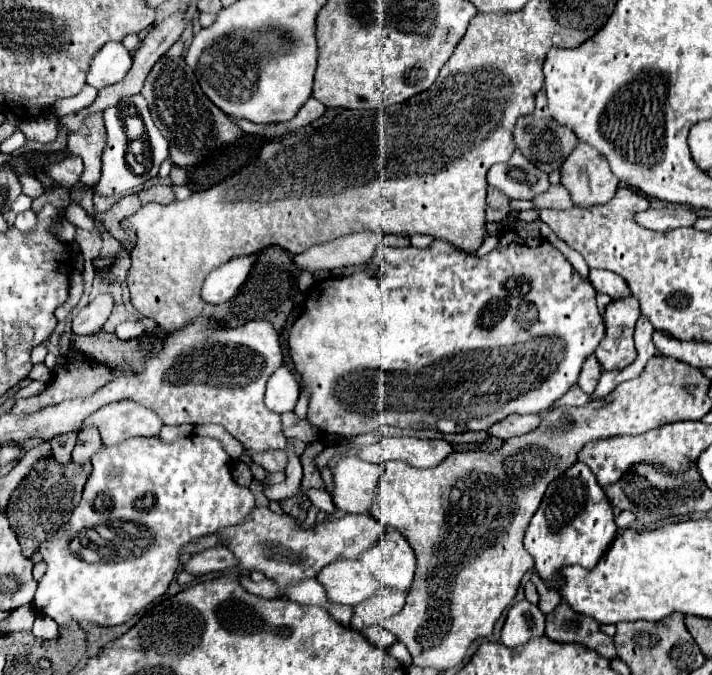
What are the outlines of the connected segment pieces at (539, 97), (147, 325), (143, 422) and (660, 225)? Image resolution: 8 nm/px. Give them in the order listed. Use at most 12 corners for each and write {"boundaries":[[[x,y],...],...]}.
{"boundaries":[[[536,94],[536,110],[518,120],[514,142],[544,172],[560,170],[578,144]],[[150,318],[126,320],[116,326],[120,340],[138,338],[156,328]],[[134,400],[92,412],[104,444],[158,436],[162,420]],[[682,206],[648,208],[634,216],[642,228],[670,232],[692,226],[696,214]]]}

